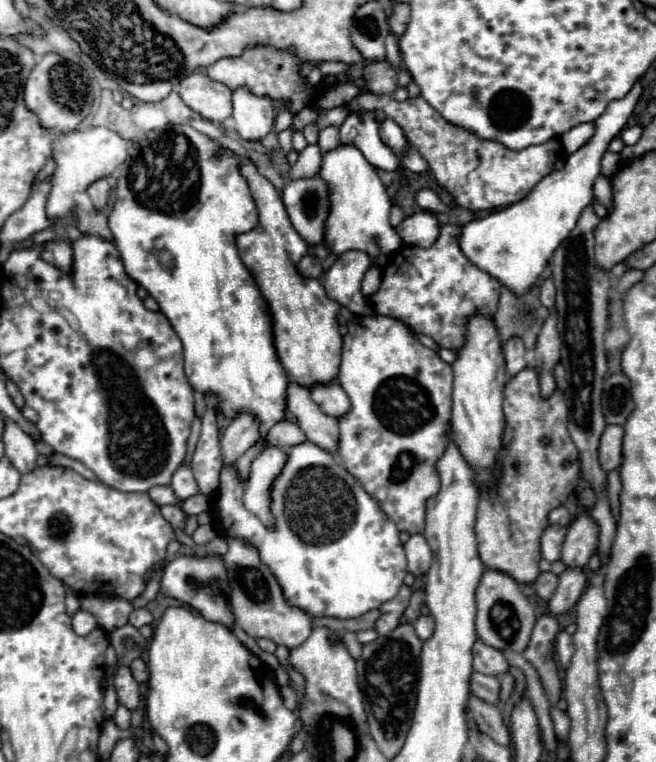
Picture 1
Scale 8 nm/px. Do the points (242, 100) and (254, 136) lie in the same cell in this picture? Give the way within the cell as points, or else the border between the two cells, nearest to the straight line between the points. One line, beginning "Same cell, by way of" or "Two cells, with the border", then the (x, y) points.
Same cell, by way of (253, 118)

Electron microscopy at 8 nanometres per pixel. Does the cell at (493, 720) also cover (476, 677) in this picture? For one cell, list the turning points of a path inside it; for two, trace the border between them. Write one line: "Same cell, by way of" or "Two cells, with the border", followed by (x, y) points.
Two cells, with the border (470, 694), (474, 694), (483, 702), (488, 702), (493, 706), (502, 706)

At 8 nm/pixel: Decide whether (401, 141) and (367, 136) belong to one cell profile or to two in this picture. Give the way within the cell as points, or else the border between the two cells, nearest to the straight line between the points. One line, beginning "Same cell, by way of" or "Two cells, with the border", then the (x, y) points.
Two cells, with the border (383, 117), (378, 127), (379, 136), (381, 137), (383, 144), (385, 144), (385, 146), (388, 146), (397, 155), (397, 158), (401, 160)

